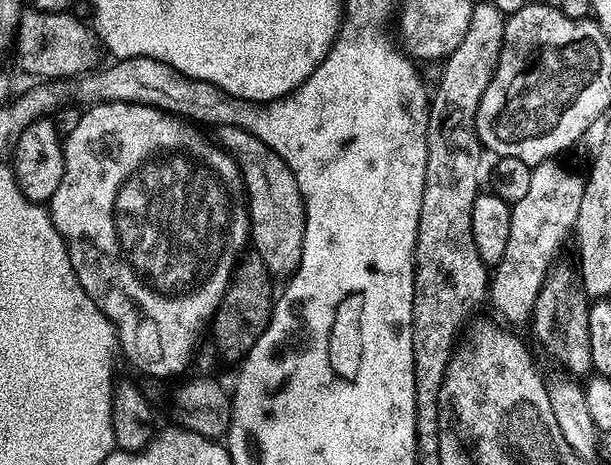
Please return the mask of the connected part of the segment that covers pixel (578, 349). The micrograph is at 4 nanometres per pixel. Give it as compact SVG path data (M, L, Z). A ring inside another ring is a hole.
M553 268L544 281L542 291L534 303L530 318L532 333L540 349L556 365L568 373L580 377L593 372L590 353L590 323L588 322L589 300L578 284L578 277L571 269Z

